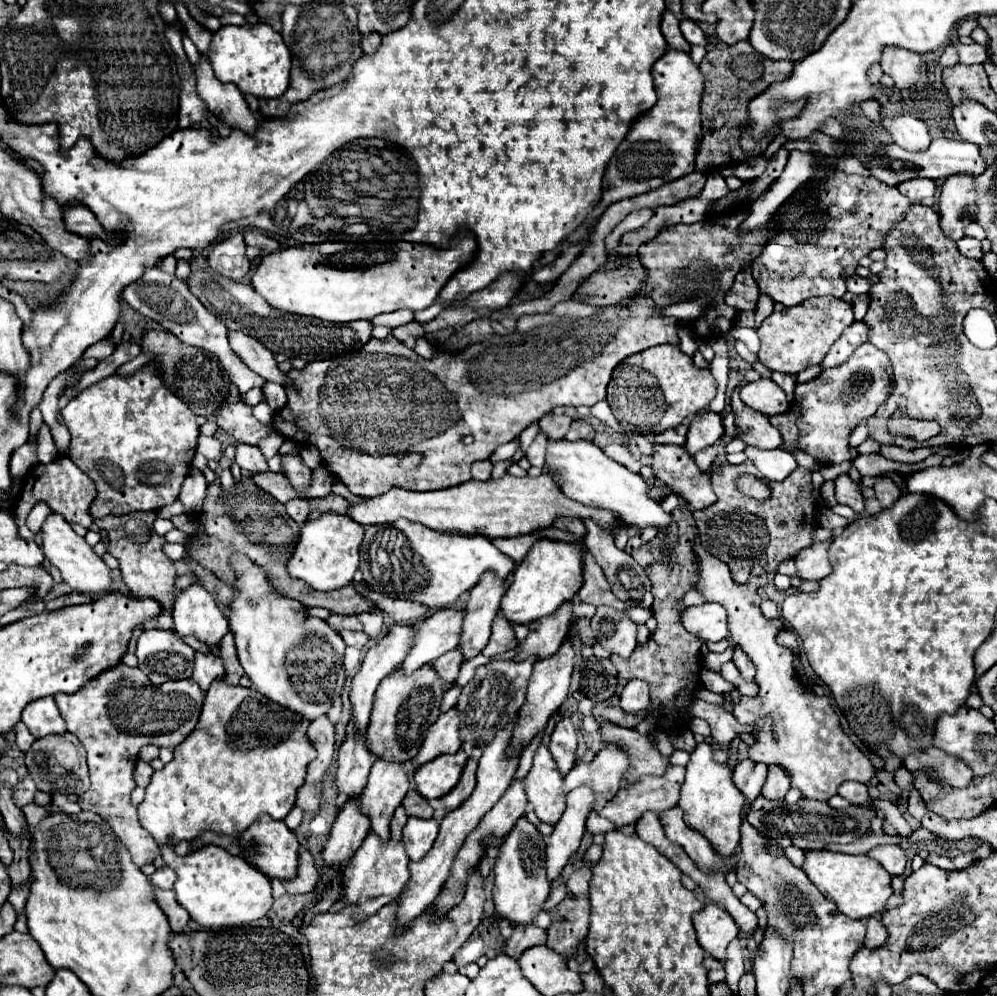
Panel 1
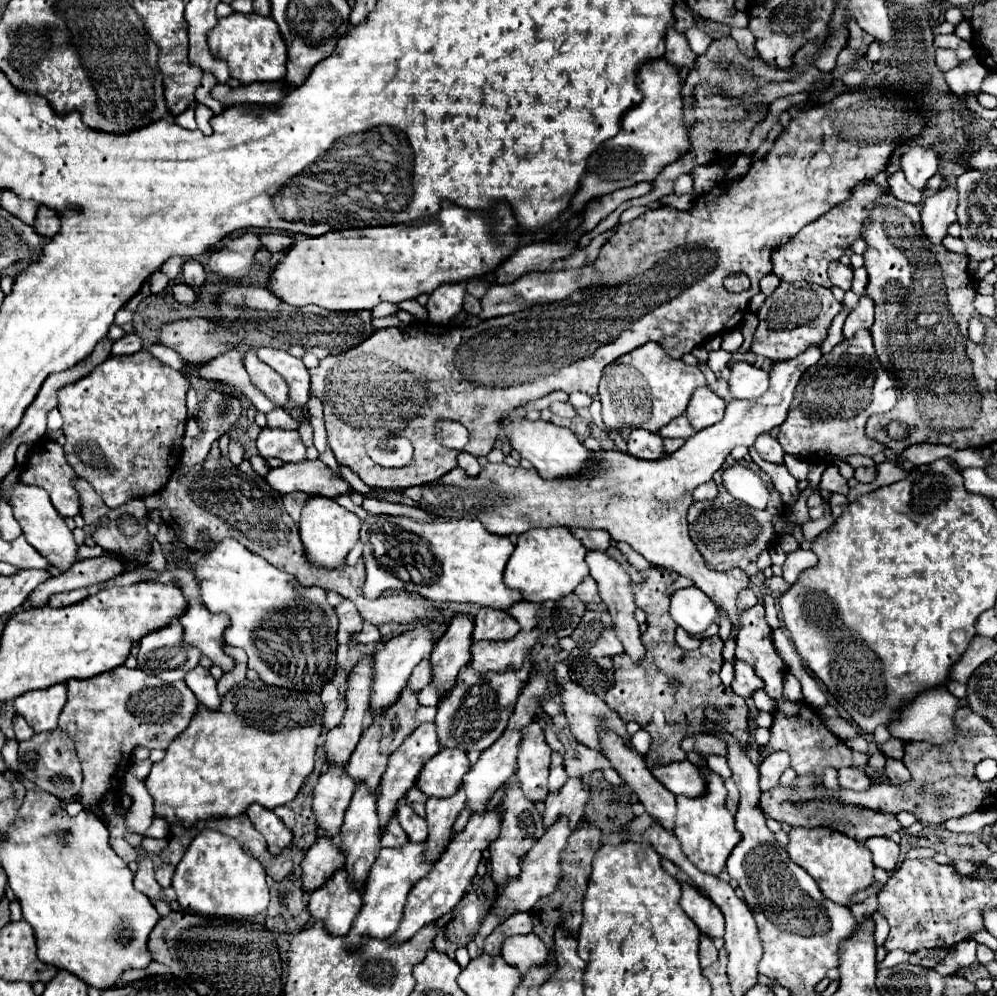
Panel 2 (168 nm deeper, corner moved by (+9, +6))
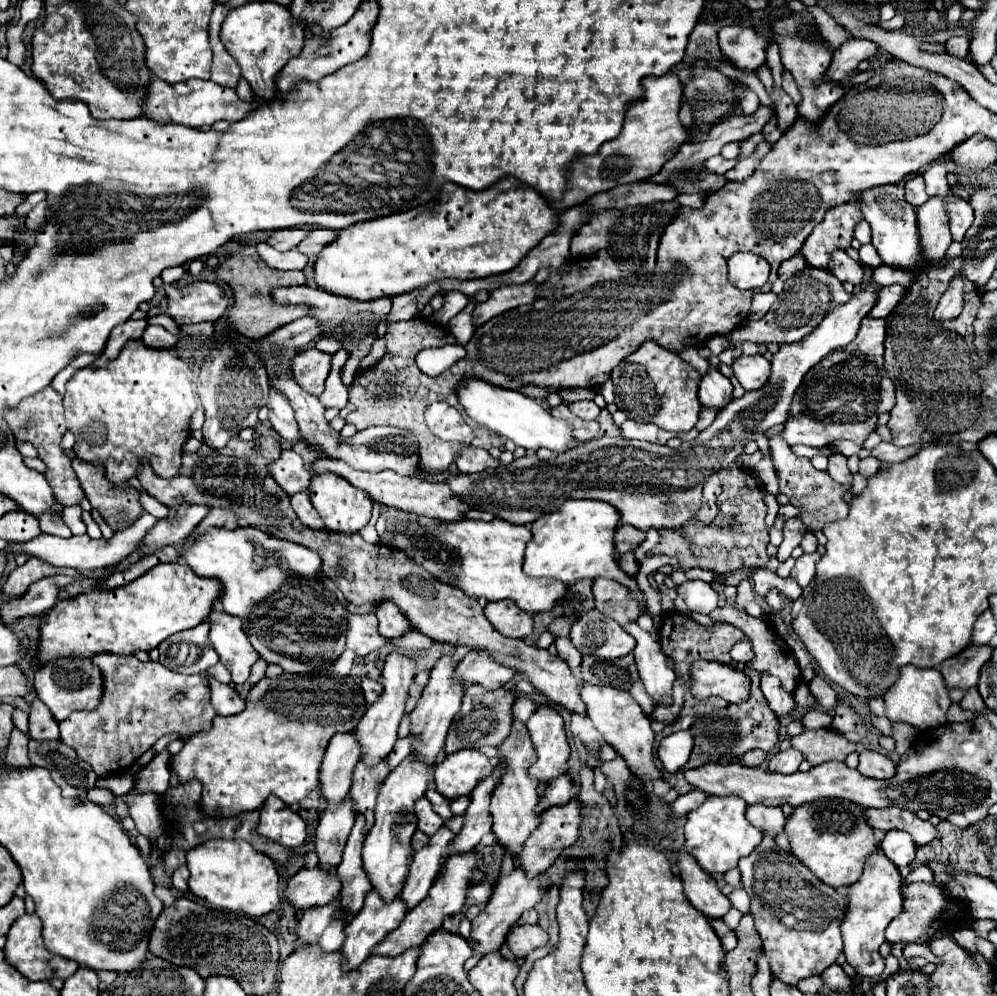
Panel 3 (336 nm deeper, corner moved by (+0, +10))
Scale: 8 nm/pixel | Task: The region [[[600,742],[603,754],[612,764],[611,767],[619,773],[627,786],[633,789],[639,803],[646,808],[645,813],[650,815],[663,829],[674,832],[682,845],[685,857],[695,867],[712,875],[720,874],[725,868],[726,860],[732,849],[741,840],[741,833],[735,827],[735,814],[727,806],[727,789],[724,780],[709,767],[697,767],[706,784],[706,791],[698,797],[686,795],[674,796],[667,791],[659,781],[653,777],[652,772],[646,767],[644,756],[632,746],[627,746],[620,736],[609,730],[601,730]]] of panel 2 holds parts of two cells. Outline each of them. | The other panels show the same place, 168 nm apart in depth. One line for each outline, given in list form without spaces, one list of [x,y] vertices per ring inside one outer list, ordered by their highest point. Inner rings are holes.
[[[601,730],[600,742],[603,754],[612,764],[611,767],[619,773],[623,781],[626,781],[627,786],[633,789],[639,803],[646,808],[645,813],[650,815],[655,822],[659,823],[663,829],[673,832],[675,826],[675,817],[677,815],[677,805],[675,796],[670,791],[667,791],[659,781],[653,777],[652,772],[646,767],[644,756],[638,753],[632,746],[627,746],[625,741],[620,736],[609,730]]]
[[[697,767],[706,784],[706,791],[698,797],[675,796],[677,815],[673,829],[675,837],[682,845],[685,857],[695,867],[712,875],[720,874],[732,849],[741,840],[741,833],[735,827],[735,814],[727,806],[727,789],[724,780],[709,767]]]

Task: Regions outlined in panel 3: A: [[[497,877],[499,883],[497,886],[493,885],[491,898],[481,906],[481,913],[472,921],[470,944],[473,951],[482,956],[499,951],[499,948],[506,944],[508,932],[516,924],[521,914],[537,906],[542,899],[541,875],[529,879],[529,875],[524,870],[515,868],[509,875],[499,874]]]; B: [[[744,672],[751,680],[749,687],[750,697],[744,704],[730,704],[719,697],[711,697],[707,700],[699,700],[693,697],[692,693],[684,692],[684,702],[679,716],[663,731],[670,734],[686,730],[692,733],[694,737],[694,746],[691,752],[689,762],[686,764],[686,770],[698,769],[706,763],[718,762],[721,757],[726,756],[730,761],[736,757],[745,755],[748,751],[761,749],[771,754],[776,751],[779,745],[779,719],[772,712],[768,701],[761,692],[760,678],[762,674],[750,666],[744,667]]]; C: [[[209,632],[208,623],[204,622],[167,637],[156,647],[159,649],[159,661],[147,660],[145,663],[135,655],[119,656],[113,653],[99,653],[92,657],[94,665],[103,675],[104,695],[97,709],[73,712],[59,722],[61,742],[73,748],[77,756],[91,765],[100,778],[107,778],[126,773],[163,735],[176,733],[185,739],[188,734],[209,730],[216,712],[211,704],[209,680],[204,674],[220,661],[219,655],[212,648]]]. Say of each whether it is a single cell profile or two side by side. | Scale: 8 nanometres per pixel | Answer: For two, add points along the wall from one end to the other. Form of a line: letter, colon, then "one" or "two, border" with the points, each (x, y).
A: one
B: one
C: two, border (158, 662), (176, 672), (203, 674)

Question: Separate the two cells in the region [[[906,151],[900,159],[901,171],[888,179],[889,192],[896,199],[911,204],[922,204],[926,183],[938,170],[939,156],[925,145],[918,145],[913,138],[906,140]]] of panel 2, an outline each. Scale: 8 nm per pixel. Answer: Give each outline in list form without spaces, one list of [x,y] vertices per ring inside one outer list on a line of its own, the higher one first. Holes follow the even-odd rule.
[[[913,138],[906,140],[906,151],[900,159],[901,171],[910,185],[925,191],[926,183],[938,170],[939,156],[925,145],[918,145]]]
[[[903,171],[891,174],[888,178],[889,192],[896,199],[911,204],[922,204],[925,191],[917,189],[908,183]]]

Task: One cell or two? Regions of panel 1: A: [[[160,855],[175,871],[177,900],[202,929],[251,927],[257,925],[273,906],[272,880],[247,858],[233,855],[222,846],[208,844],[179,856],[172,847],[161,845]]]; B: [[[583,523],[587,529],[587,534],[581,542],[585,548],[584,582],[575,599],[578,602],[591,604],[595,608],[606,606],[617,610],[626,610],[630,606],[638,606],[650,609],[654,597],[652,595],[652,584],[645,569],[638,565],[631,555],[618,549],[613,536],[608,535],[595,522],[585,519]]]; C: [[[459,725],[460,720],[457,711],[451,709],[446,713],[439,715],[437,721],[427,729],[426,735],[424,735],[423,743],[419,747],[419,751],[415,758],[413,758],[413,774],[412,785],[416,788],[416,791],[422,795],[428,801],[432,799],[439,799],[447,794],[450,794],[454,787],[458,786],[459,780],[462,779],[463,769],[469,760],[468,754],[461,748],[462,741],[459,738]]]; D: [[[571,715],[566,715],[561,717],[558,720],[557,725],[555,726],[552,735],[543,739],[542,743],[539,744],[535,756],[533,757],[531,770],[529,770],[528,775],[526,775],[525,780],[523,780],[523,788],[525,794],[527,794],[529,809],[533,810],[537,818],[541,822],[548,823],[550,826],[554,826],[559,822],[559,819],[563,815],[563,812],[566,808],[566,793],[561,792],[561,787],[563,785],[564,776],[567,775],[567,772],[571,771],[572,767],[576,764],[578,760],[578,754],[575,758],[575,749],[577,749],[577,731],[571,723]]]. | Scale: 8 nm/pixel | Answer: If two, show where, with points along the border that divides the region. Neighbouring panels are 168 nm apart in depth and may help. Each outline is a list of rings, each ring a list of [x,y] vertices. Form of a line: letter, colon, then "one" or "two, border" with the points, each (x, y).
A: one
B: two, border (585, 550), (591, 555), (604, 574), (613, 594), (629, 606)
C: two, border (461, 749), (459, 748), (452, 754), (441, 754), (423, 763), (415, 770)
D: two, border (548, 738), (548, 750), (563, 776)

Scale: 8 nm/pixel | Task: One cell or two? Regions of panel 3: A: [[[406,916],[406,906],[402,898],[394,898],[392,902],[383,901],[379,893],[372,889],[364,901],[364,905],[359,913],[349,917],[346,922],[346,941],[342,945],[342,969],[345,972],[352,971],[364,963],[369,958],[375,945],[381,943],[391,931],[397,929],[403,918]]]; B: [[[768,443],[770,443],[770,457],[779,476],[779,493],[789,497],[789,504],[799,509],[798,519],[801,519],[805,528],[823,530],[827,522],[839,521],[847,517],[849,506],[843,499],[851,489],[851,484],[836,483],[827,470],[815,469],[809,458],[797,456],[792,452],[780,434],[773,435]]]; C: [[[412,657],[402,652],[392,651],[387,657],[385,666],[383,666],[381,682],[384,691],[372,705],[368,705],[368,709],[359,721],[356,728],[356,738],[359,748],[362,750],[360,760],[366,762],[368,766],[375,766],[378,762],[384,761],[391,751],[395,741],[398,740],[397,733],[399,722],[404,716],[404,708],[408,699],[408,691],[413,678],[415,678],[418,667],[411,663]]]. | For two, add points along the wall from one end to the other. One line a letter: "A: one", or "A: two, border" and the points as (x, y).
A: one
B: one
C: one

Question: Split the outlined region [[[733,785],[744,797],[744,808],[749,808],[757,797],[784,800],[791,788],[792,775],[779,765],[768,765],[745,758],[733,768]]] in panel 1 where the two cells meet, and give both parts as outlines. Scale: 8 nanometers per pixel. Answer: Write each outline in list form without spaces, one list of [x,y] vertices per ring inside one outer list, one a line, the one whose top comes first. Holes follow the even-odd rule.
[[[745,758],[733,768],[733,785],[741,791],[744,797],[744,808],[749,808],[757,797],[762,796],[763,784],[768,776],[768,766],[765,763]]]
[[[768,765],[768,776],[763,784],[762,796],[767,800],[784,800],[791,788],[792,775],[779,765]]]

